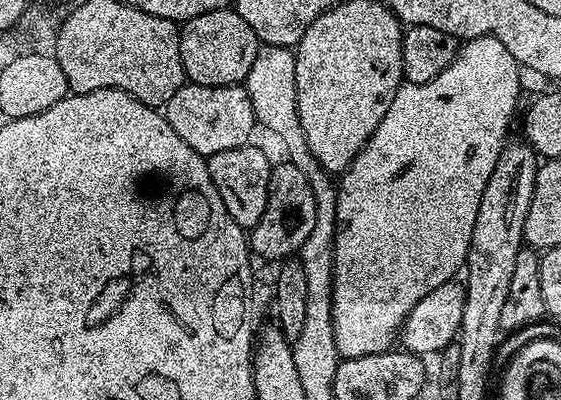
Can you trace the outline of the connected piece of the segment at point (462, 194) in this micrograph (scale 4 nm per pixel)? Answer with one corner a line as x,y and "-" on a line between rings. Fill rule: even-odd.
485,35
463,42
459,46
458,56
436,78
426,83
403,82
396,97
392,97
392,105
388,105
388,113
384,113
380,125
376,125
376,133
372,133
364,149
360,149
350,166
341,172
336,183
338,200
334,234
334,289
330,292
330,300
336,349
342,359
379,355
391,350
399,338
403,321
408,317
408,313
412,313
416,301
420,301
420,297
428,297
432,289
451,282
457,276
454,274
463,270
472,241
472,225
476,225
476,213
480,209
480,197
484,197
484,185
488,185
488,177
492,177
492,169
496,169
496,161
508,142
506,130
509,129
510,118
518,107
518,95
520,96
522,91
519,68
520,64
512,57
512,53
504,49
504,41
496,37

